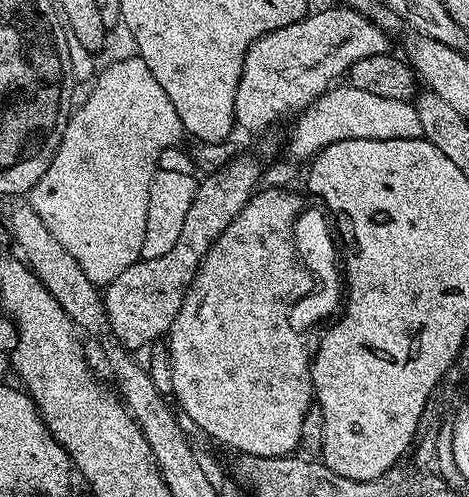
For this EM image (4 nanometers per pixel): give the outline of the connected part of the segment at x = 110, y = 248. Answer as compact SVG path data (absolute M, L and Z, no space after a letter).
M131 56L131 58L122 58L119 62L112 63L102 75L99 73L93 79L90 87L92 87L90 95L83 100L82 107L79 110L77 107L71 113L70 119L67 120L66 127L64 128L64 136L52 156L49 168L44 172L44 176L40 176L38 183L30 189L28 205L34 210L36 216L50 229L54 239L80 264L80 268L86 273L88 280L94 283L95 287L105 288L110 285L110 282L116 276L120 276L120 272L124 272L124 268L128 268L133 262L137 262L142 258L144 228L148 224L148 192L150 191L150 181L156 167L159 165L158 157L169 146L176 145L181 138L184 138L184 131L180 116L176 116L176 110L172 108L172 102L168 100L164 88L160 88L160 84L156 84L156 76L152 76L148 64L144 64L142 58Z

